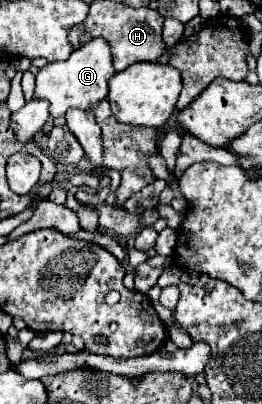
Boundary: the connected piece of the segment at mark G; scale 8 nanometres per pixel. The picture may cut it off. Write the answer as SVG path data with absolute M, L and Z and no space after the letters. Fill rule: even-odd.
M93 38L87 44L83 44L79 50L75 50L67 60L51 62L39 70L35 100L49 102L49 112L53 118L65 116L69 108L85 110L87 106L91 106L91 102L99 102L107 98L111 76L115 76L115 68L111 64L109 44L103 38Z

